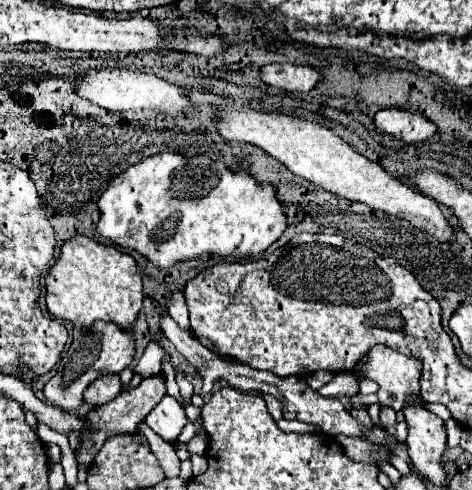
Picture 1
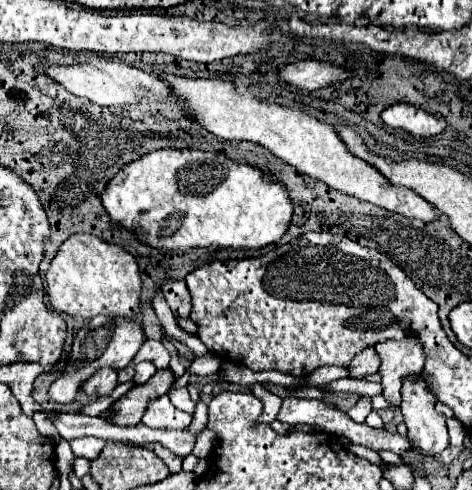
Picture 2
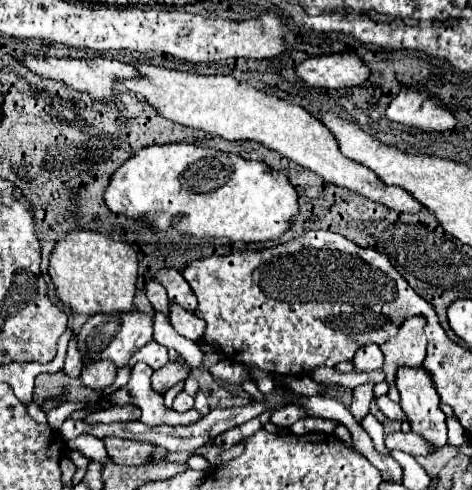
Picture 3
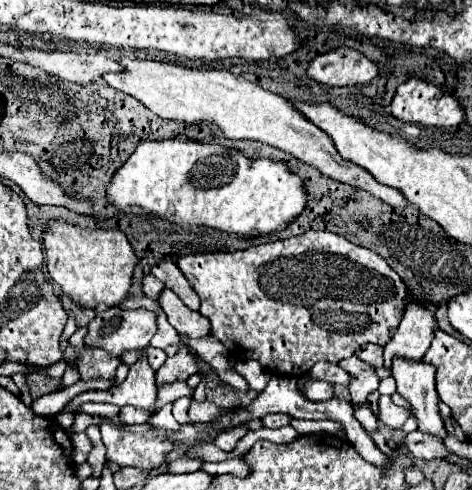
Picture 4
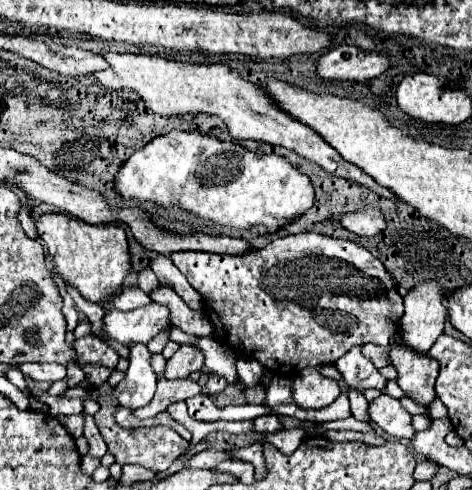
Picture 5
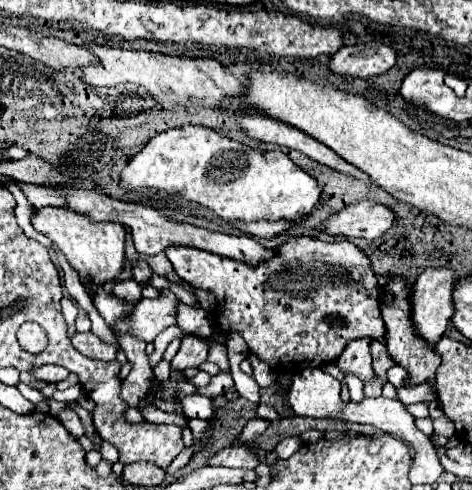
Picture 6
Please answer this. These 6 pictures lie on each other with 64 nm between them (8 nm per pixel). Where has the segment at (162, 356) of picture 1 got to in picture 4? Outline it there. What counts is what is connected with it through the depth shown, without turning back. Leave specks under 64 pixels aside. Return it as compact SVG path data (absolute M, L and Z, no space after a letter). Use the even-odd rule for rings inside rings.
M140 356L140 360L130 366L130 372L128 372L128 378L116 386L116 388L110 388L110 390L90 390L90 392L84 392L80 396L76 396L74 400L68 402L70 406L70 412L76 412L76 408L82 404L82 402L108 402L108 404L116 404L116 406L126 406L126 404L132 404L132 406L138 406L138 408L144 408L144 410L150 410L152 414L156 414L156 384L154 384L154 374L152 374L152 368L148 368L148 362L144 356ZM192 400L192 406L190 406L190 410L188 410L188 418L192 420L192 422L206 422L206 420L212 420L212 418L216 418L218 414L222 414L222 412L226 412L226 410L222 410L222 408L218 408L216 404L212 404L212 402L196 402L196 400Z

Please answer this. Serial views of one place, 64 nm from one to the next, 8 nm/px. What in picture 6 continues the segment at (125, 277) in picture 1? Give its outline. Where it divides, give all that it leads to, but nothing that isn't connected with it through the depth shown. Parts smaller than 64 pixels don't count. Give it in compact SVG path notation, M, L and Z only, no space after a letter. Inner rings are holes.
M40 208L32 220L34 228L52 240L52 246L60 250L68 264L78 272L82 286L90 296L96 294L96 288L110 286L118 280L124 270L124 236L126 230L116 222L92 224L88 218L68 212L68 208Z

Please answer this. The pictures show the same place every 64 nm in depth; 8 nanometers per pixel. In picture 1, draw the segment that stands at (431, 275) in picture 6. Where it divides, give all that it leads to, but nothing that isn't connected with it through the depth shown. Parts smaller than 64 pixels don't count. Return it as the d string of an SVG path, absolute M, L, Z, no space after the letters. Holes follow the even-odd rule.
M376 346L366 354L366 360L362 364L362 378L370 378L378 382L380 390L376 392L380 406L390 406L392 410L402 410L404 404L410 400L420 398L420 362L412 360L410 356L402 356L402 352L396 352L386 346Z

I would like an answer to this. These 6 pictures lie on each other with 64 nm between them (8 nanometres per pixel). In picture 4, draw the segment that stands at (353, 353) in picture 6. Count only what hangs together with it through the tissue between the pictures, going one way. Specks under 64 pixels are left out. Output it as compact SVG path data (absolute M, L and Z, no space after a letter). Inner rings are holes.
M350 356L350 358L342 360L338 366L354 376L354 380L350 382L352 406L364 406L368 394L374 392L378 388L378 382L380 382L378 376L374 374L374 368L368 368L368 364L358 360L356 356Z

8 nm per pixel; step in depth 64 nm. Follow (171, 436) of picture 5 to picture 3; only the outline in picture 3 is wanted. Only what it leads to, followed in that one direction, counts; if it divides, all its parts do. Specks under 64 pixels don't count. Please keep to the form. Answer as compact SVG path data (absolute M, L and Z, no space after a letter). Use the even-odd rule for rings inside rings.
M106 438L106 450L118 464L142 464L152 454L152 444L136 442L136 440L120 440Z

